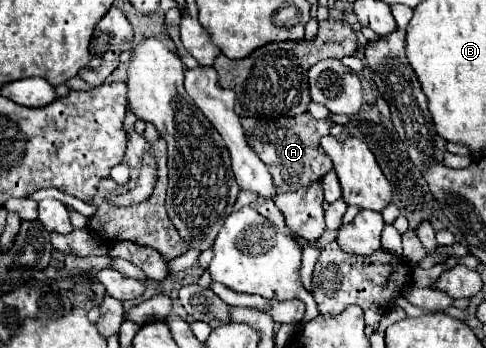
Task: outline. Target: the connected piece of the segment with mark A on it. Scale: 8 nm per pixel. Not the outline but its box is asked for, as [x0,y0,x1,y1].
[241,112,333,192]

